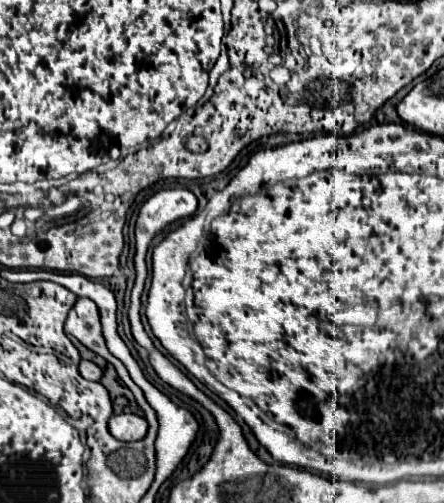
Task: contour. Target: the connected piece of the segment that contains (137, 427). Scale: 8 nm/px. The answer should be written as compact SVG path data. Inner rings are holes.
M115 414L109 420L109 432L121 442L143 440L147 434L147 420L137 414Z

